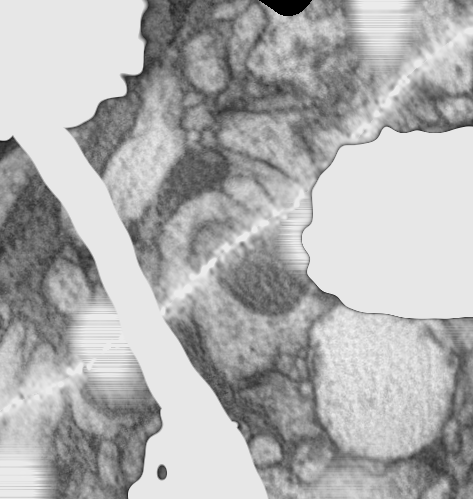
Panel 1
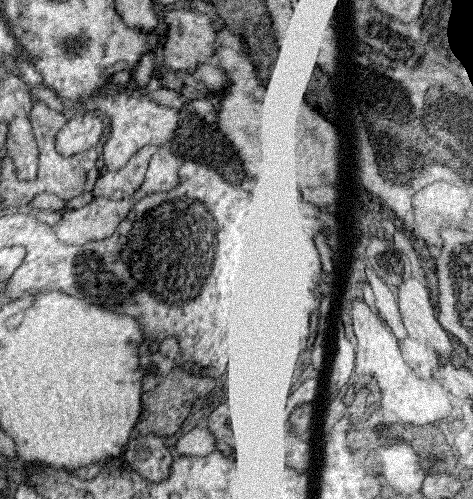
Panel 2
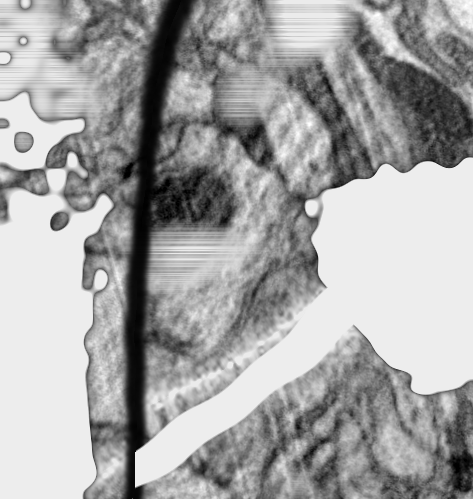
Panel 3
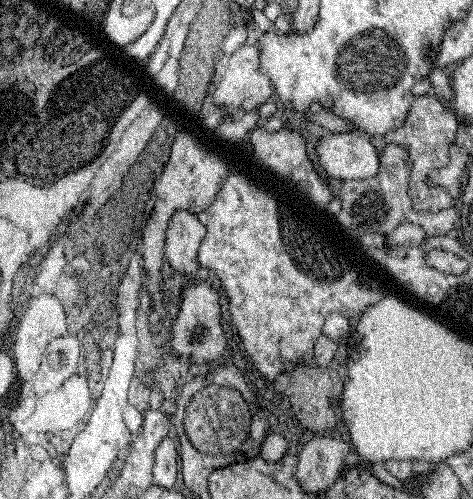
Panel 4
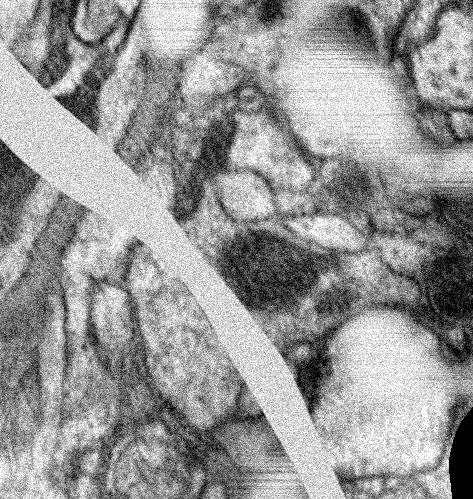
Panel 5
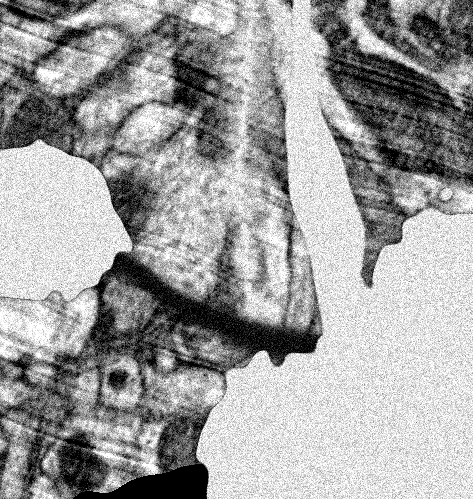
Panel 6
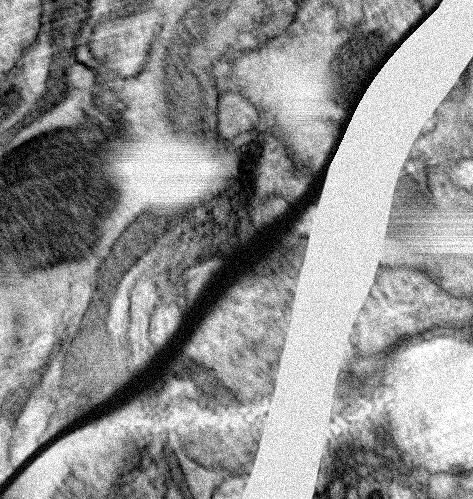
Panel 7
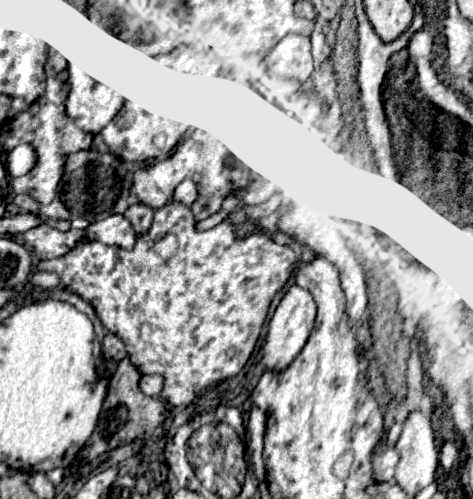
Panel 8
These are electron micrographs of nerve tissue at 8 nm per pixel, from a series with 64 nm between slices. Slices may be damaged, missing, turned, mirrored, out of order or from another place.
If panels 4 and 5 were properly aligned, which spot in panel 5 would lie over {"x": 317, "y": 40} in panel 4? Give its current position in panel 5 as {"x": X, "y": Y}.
{"x": 294, "y": 22}

